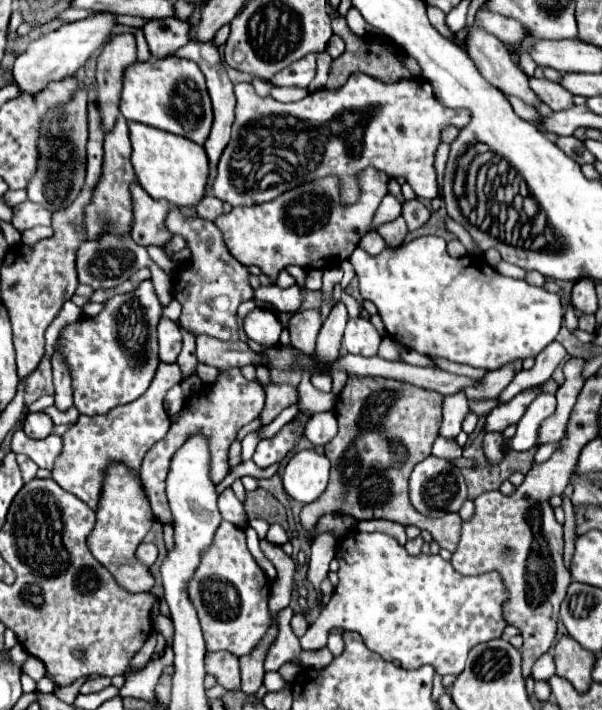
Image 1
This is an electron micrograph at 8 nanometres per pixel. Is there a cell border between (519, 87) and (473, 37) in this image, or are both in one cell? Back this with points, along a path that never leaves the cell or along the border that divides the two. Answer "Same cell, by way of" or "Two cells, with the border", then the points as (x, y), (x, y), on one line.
Same cell, by way of (496, 58)

